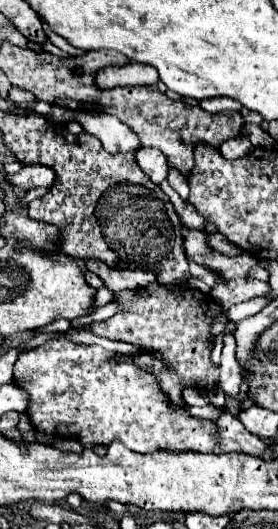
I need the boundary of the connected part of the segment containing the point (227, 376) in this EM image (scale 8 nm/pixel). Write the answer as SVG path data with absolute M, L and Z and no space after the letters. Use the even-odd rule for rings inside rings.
M225 334L223 336L223 354L221 354L221 374L219 374L219 386L225 390L227 396L235 398L239 394L241 384L241 368L235 358L235 336Z

